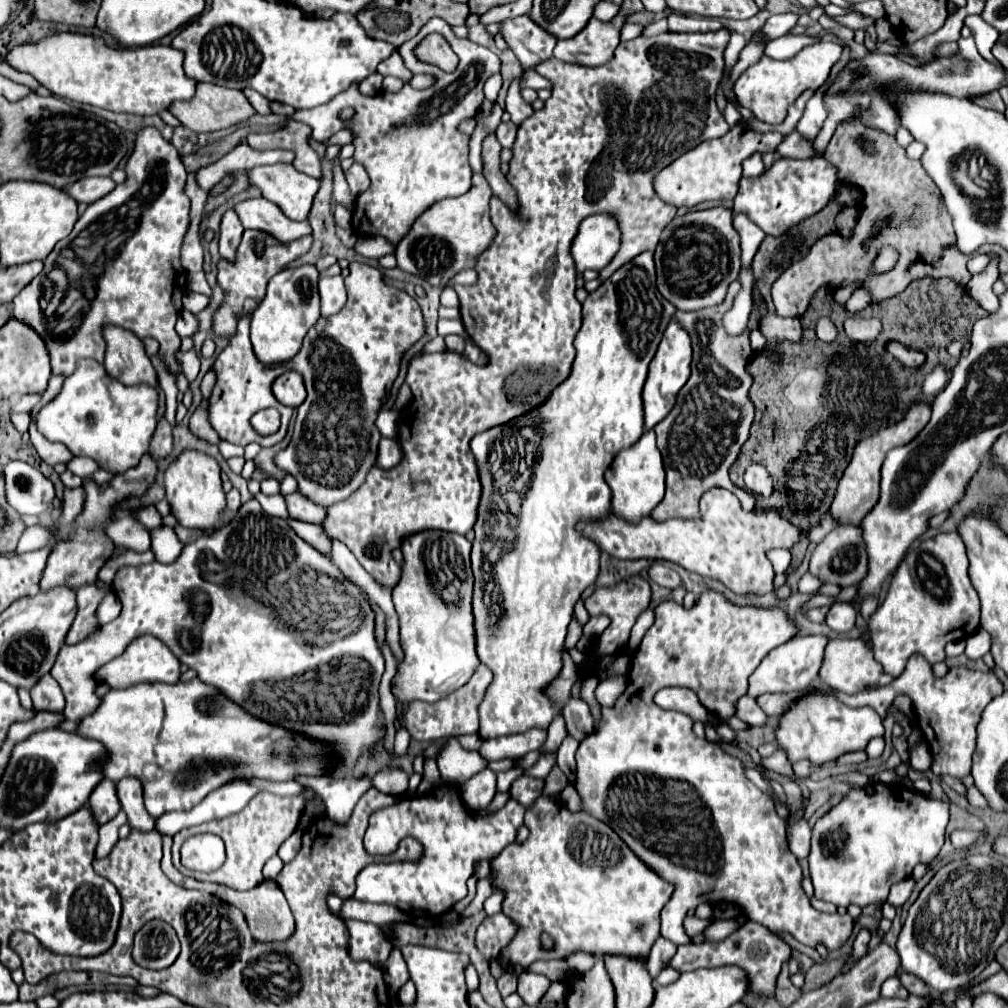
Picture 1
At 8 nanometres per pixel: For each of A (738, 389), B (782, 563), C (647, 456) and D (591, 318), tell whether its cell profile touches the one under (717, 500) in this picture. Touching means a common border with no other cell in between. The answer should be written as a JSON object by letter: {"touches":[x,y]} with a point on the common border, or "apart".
{"A":{"touches":[698,511]},"B":{"touches":[770,560]},"C":{"touches":[626,519]},"D":{"touches":[585,536]}}

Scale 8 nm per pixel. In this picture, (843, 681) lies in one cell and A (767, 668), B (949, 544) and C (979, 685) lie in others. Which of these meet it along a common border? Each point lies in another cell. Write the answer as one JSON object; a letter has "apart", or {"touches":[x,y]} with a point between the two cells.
{"A":{"touches":[822,659]},"B":{"touches":[880,663]},"C":{"touches":[861,690]}}

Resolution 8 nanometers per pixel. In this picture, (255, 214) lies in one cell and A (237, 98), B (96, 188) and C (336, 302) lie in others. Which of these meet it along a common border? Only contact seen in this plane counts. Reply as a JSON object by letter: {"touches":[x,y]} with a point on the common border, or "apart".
{"A":"apart","B":"apart","C":"apart"}

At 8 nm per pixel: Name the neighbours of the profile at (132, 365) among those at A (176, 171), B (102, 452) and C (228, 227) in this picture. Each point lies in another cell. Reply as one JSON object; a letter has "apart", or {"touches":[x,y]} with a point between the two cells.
{"A":{"touches":[120,328]},"B":{"touches":[125,384]},"C":"apart"}

